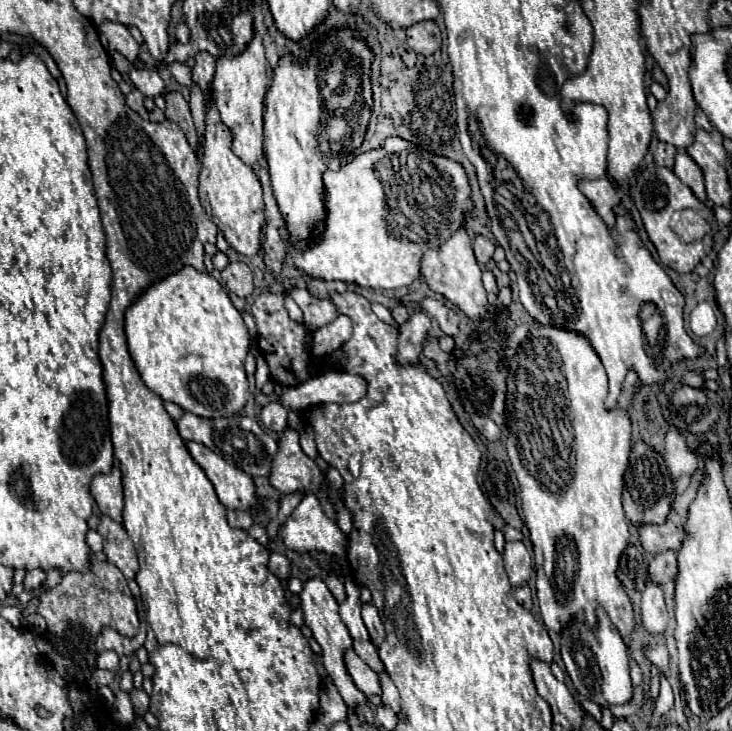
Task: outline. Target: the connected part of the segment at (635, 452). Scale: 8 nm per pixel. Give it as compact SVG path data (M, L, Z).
M643 440L633 444L629 466L625 470L625 484L623 484L625 516L635 526L637 524L663 524L671 510L671 494L673 494L673 484L671 484L671 476L669 476L663 456L657 454Z

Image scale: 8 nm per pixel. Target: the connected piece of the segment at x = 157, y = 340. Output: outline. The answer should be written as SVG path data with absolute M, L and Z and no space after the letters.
M183 266L183 270L177 270L175 274L155 282L155 286L143 290L143 294L139 294L139 298L125 312L125 334L129 354L143 382L163 400L175 402L183 410L203 418L233 416L245 406L249 398L249 384L243 362L251 336L227 292L211 274L199 272L193 266Z

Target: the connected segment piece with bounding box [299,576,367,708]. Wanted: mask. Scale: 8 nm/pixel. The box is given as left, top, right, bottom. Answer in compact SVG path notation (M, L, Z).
M317 576L317 578L311 578L305 582L303 586L303 592L299 594L301 596L301 608L303 608L303 614L305 614L305 624L309 626L309 630L313 632L313 638L319 642L319 646L323 648L323 664L333 680L333 684L337 686L339 694L343 696L345 704L349 708L353 706L365 706L367 704L367 698L361 690L357 690L357 686L353 684L353 680L349 678L347 670L345 670L345 664L343 664L343 654L347 648L351 648L351 636L347 632L347 626L343 624L341 616L339 616L339 602L335 600L335 596L329 592L327 584Z

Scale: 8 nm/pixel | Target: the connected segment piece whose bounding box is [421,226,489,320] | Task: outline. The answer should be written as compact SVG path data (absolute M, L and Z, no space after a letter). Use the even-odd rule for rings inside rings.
M461 226L439 250L427 250L421 258L421 274L433 292L443 294L449 302L453 302L459 310L463 310L469 318L483 318L487 312L487 292L481 284L481 270L475 262L471 238L467 236L465 226Z

